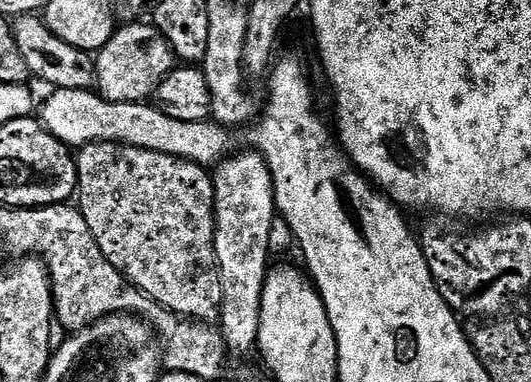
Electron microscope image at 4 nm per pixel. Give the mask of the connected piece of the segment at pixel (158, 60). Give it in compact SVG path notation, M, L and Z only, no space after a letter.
M127 22L122 25L113 34L113 38L109 38L109 42L105 42L105 46L99 49L95 60L95 76L99 79L97 91L105 100L115 100L118 104L121 102L143 102L148 99L147 96L158 89L160 82L164 76L171 73L172 68L176 67L177 56L172 51L167 37L159 31L154 23L148 22Z

